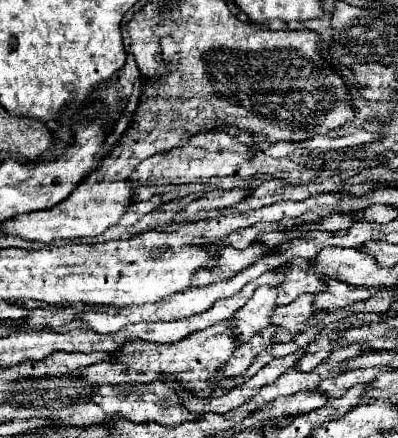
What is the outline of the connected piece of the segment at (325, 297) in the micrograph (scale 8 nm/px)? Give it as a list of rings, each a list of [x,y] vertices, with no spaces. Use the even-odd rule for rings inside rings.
[[[326,280],[326,290],[318,292],[314,296],[314,302],[312,306],[314,308],[328,308],[328,310],[334,310],[334,308],[344,308],[344,306],[350,306],[358,300],[368,300],[370,296],[370,290],[362,288],[362,286],[348,286],[344,282],[338,282],[338,280]]]

